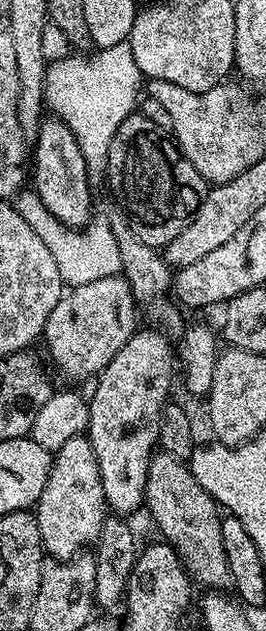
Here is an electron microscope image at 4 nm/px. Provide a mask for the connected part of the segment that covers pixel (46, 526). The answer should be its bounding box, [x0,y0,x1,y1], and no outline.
[34,436,106,560]

